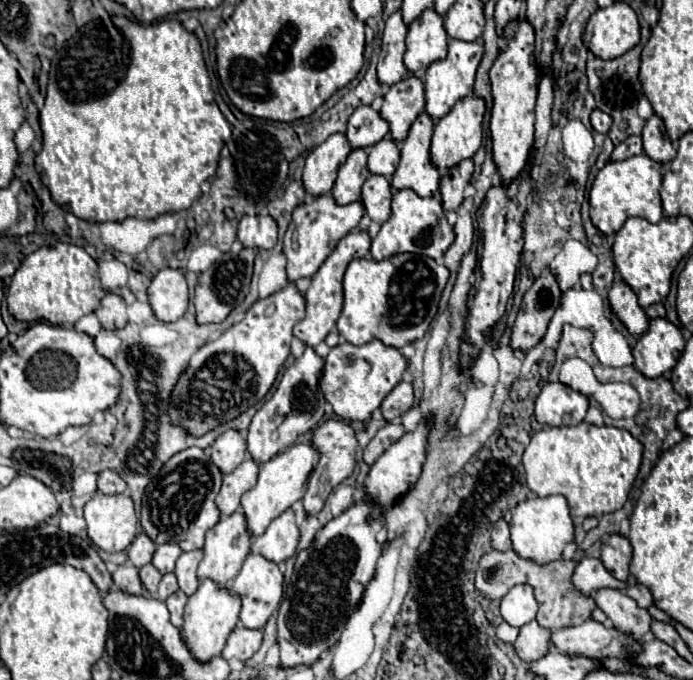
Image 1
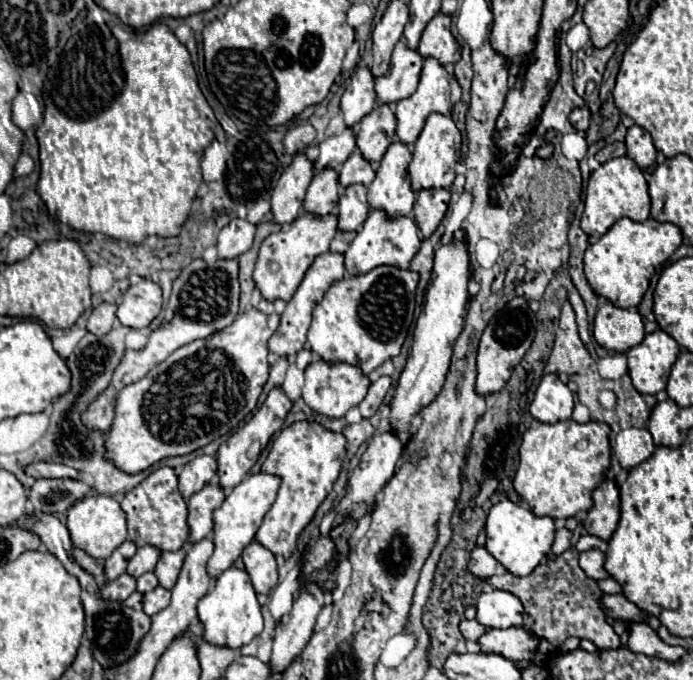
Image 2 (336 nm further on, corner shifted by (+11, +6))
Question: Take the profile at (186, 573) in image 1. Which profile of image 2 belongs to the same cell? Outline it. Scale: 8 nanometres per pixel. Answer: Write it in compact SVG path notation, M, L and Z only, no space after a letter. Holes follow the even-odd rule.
M178 549L174 553L170 553L170 551L160 553L160 559L158 559L158 565L156 565L154 573L156 573L156 577L158 577L158 581L164 589L174 587L178 575L180 575L184 557L186 557L186 549Z

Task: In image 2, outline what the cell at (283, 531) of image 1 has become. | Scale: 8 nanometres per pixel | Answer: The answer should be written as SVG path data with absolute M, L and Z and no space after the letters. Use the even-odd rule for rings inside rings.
M252 541L242 553L242 561L244 561L246 573L250 575L254 591L258 595L268 595L272 591L272 587L278 583L276 557L272 553L268 553L268 549L264 549L262 545L256 545L256 541Z

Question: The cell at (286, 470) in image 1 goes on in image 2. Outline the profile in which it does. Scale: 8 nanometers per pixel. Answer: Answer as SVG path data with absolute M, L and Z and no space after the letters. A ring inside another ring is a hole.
M256 473L256 475L248 475L242 483L238 483L224 499L224 503L214 511L214 553L208 561L208 575L212 579L218 579L222 571L230 569L234 565L234 561L242 555L244 547L254 539L266 511L270 509L270 505L276 499L280 487L280 477L272 477L272 475L264 475L264 473Z

